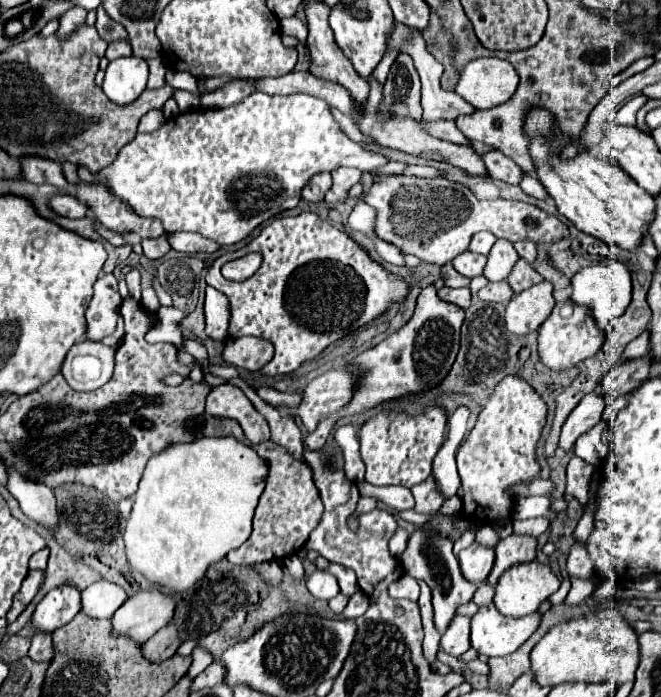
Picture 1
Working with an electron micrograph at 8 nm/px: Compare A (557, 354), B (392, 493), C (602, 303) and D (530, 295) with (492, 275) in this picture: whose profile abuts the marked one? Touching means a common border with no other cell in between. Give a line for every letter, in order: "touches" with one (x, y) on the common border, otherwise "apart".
A: apart
B: apart
C: apart
D: apart

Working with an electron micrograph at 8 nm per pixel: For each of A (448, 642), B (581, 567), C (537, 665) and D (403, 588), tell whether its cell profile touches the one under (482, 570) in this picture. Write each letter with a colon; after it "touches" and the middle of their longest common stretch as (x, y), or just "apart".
A: apart
B: apart
C: apart
D: apart

